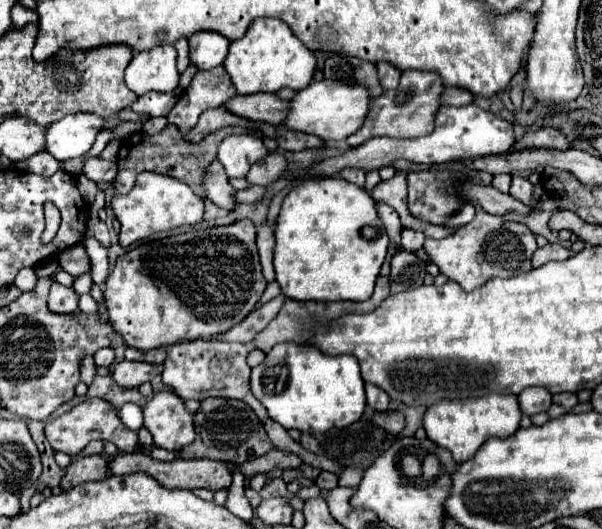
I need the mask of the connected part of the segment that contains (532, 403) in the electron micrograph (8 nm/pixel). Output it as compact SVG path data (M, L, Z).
M532 387L522 391L522 395L518 395L520 399L520 409L526 415L536 415L536 413L544 413L550 409L552 405L552 393L542 389L542 387Z

